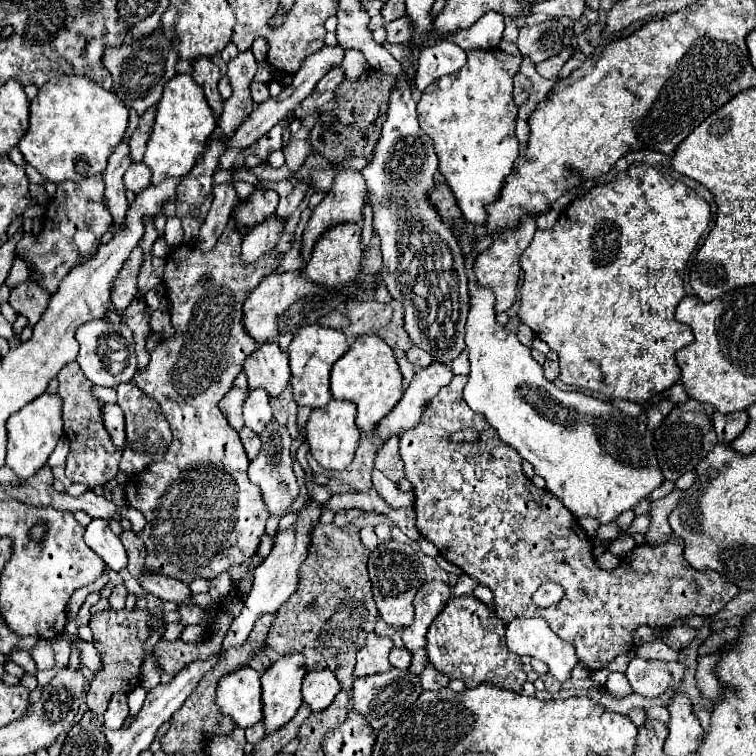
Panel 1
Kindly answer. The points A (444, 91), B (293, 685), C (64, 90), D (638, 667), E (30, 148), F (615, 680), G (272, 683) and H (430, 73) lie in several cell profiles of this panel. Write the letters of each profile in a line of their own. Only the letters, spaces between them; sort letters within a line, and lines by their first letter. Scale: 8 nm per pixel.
A
B G
C E
D
F
H

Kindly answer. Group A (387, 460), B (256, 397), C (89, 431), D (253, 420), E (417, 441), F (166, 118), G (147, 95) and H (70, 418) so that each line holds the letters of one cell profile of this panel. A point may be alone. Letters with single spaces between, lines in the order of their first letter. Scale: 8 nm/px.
A
B D
C H
E
F
G

